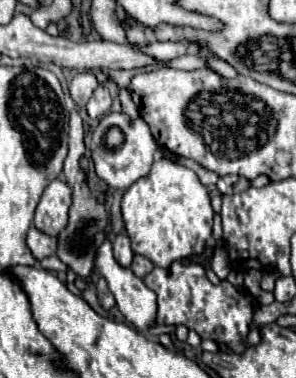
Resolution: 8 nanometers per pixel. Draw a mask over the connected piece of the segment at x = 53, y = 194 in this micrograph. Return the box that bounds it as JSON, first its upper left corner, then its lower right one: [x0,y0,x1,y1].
[33,179,71,237]

